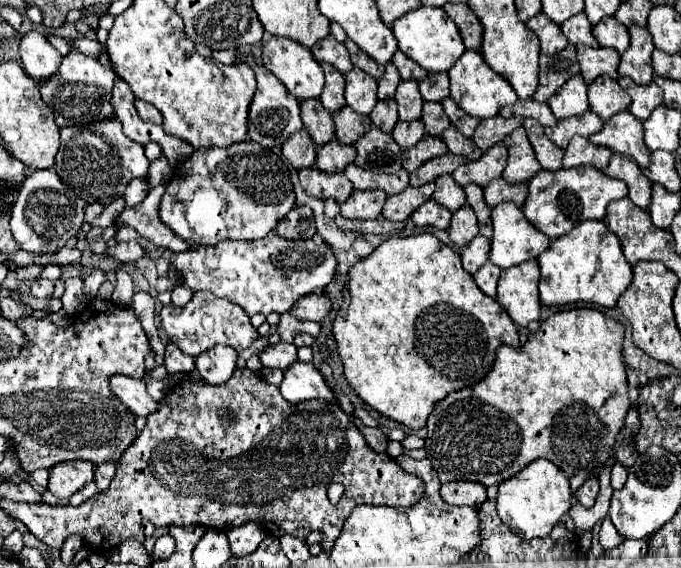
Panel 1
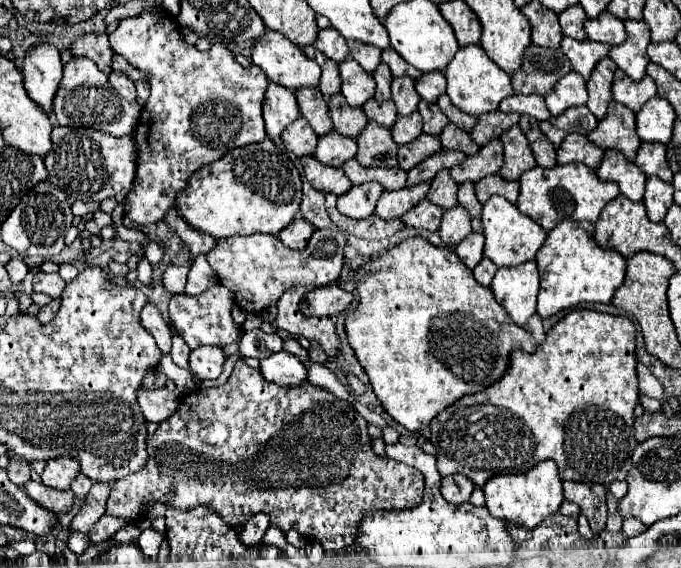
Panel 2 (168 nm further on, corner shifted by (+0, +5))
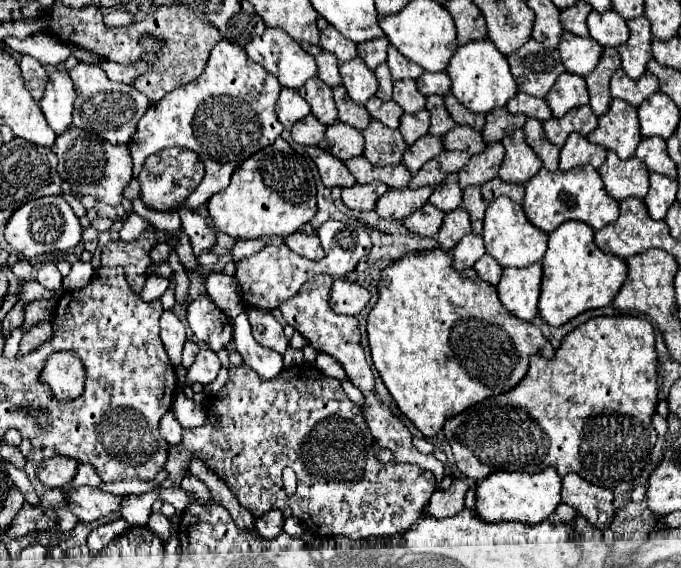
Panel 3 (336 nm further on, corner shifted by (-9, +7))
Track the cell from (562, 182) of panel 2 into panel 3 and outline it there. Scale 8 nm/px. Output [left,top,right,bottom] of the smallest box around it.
[524,168,620,234]

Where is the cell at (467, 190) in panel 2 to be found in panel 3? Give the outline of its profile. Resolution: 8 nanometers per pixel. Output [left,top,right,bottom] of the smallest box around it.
[462,186,486,234]

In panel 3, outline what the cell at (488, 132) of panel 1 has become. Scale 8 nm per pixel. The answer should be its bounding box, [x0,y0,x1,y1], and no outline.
[482,108,526,144]

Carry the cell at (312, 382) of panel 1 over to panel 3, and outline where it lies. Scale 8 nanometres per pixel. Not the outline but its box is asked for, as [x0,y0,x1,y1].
[234,310,284,380]

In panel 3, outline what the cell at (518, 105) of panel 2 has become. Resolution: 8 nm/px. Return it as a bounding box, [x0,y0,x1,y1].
[516,92,552,122]

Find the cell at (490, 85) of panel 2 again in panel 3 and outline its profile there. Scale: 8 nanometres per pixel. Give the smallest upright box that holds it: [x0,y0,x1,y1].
[446,38,518,114]

